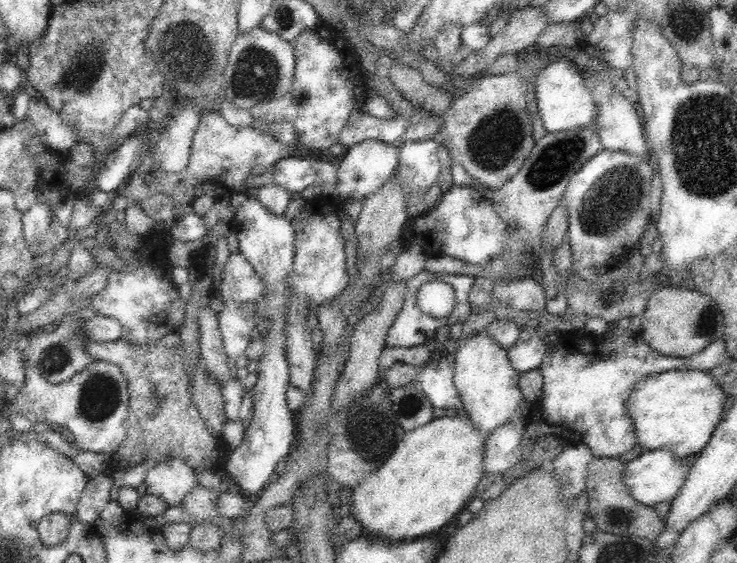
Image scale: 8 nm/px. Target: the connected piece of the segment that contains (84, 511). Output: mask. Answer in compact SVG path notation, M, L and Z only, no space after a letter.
M104 473L96 478L89 479L86 488L77 503L77 516L80 522L93 526L100 517L110 499L110 492L114 481L112 476Z

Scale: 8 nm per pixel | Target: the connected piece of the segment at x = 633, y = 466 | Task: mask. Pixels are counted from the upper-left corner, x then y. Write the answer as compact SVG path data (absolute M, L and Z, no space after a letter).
M668 448L643 451L643 453L625 464L623 483L632 498L639 504L654 507L661 502L671 503L678 495L684 480L686 480L688 468L689 466L681 464L681 460L674 457L674 454Z

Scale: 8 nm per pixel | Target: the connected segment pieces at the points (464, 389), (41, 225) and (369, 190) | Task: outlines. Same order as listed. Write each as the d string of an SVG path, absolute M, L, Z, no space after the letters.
M483 331L459 342L454 355L453 383L461 396L464 410L476 430L480 431L482 439L486 440L495 428L503 424L525 419L517 409L522 406L522 400L524 401L519 387L521 372L514 369L505 348Z
M37 199L28 210L21 216L23 222L23 235L34 256L40 256L41 235L49 229L52 222L52 210L45 201L38 202Z
M365 140L352 148L347 148L344 160L337 170L337 187L335 190L338 193L338 199L351 198L361 201L367 199L373 192L381 189L382 185L386 184L389 178L394 175L398 160L399 148L379 140Z

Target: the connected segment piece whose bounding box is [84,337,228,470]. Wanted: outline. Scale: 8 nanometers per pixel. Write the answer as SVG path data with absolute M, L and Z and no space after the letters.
M124 337L110 342L87 340L84 349L96 361L117 364L125 374L129 392L130 434L113 456L113 464L118 468L130 466L134 454L144 454L156 462L181 459L194 470L215 469L224 464L228 453L220 439L214 437L200 417L197 406L190 394L188 373L182 364L179 347L169 349L160 341L135 345Z

